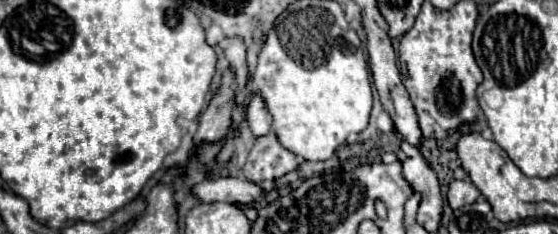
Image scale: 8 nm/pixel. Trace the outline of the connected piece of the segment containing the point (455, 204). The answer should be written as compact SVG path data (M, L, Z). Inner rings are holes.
M452 180L452 188L448 190L448 202L452 210L462 208L464 204L476 202L478 196L480 196L480 190L472 182L466 182L466 180Z

